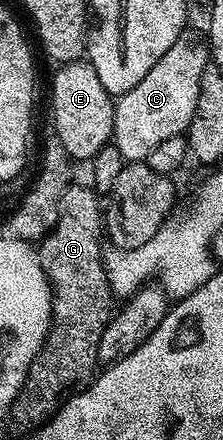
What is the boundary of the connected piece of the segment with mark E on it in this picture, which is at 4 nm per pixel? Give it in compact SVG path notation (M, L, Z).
M86 61L64 63L51 79L51 119L55 122L54 138L72 160L90 161L102 147L112 142L115 99L101 85L97 69Z

